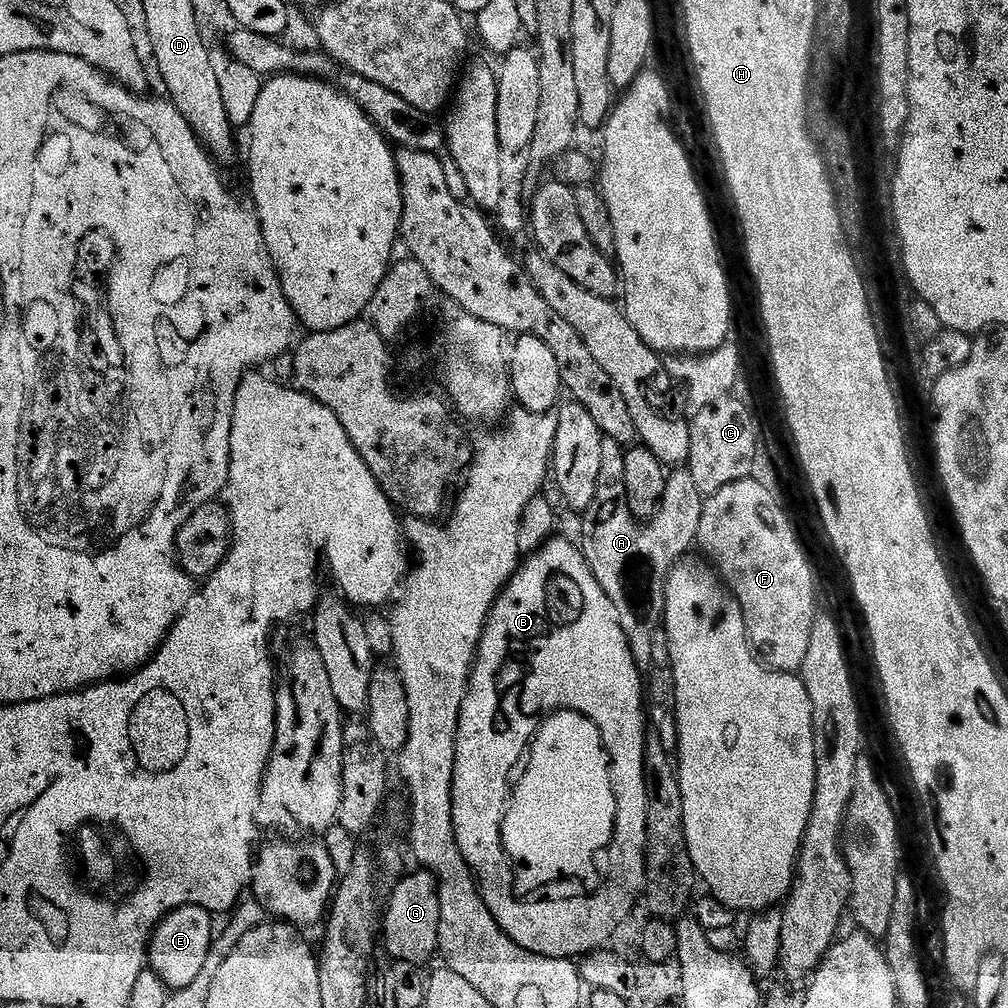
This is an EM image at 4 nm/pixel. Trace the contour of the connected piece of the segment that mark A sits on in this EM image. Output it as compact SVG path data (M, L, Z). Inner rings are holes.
M604 438L602 442L602 464L598 475L597 490L594 493L592 505L586 511L588 525L584 532L588 541L582 544L582 551L588 557L592 573L598 578L602 590L610 598L614 610L618 610L618 618L622 622L622 630L628 639L630 650L641 669L653 667L654 634L661 631L664 618L664 603L666 602L666 586L668 575L673 568L681 563L680 560L696 544L698 522L702 522L702 510L705 497L694 486L694 478L687 470L676 470L668 476L668 485L664 491L664 499L660 501L660 509L651 520L641 523L628 509L626 499L628 491L624 485L624 452L621 445L614 440Z

